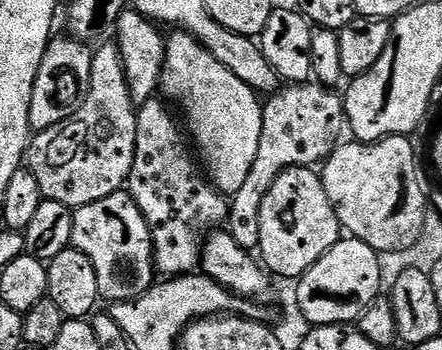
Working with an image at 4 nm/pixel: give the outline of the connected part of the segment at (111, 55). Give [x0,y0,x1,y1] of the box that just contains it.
[25,43,137,210]

